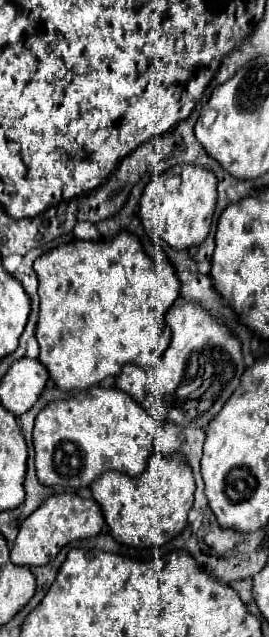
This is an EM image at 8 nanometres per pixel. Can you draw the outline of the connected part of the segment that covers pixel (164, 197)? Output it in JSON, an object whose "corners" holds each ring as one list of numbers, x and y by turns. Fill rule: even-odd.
{"corners":[[174,166,151,176,140,198,140,220,146,232,166,240,174,250,186,250,206,240,216,208,216,178,212,170,200,166]]}

